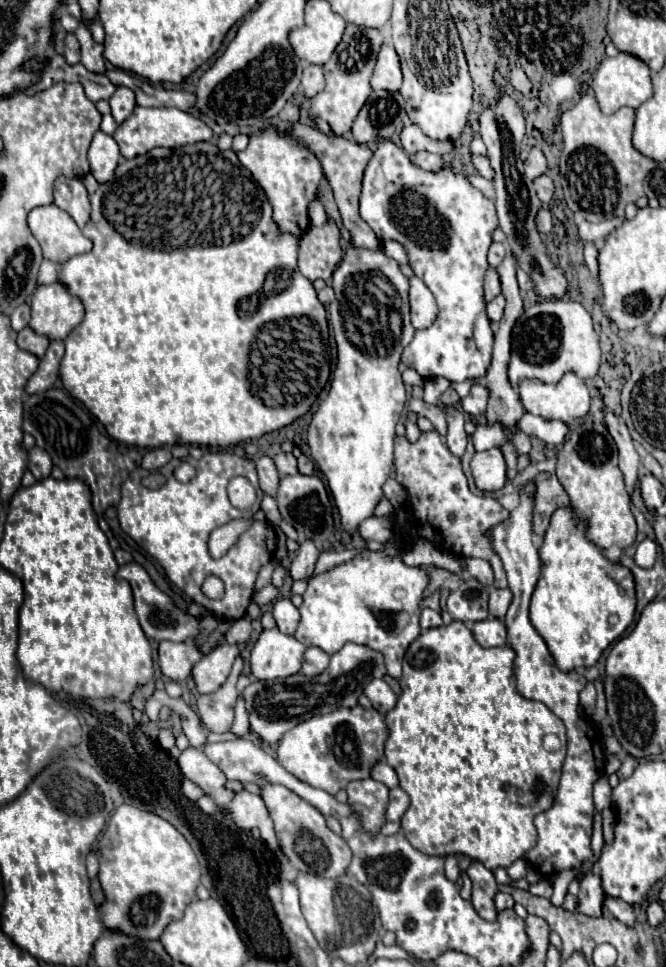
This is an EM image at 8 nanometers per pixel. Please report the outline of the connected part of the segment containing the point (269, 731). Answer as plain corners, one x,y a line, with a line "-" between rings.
346,644
342,650
330,656
328,668
320,676
304,676
302,672
272,682
252,682
244,692
246,710
250,718
250,728
256,732
262,742
276,744
284,732
294,728
296,724
310,720
318,714
328,714
340,708
352,708
358,704
358,698
364,690
364,668
366,668
366,684
372,680
372,674
386,674
380,652
372,652
370,648
358,644

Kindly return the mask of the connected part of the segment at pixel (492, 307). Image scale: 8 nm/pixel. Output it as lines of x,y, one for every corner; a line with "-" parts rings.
502,294
496,296
496,298
488,304
488,318
490,318
492,322
498,322
498,320
502,318
502,314
504,314
504,306
506,306
504,296
502,296

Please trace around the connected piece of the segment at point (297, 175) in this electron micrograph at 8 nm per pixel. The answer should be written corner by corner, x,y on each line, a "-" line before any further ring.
272,126
264,128
258,136
252,136
248,148
238,152
238,158
242,166
252,172
254,180
264,188
268,200
272,202
274,222
278,224
280,234
290,234
300,240
310,226
310,200
316,198
316,186
324,176
320,160
292,138
280,136
280,132

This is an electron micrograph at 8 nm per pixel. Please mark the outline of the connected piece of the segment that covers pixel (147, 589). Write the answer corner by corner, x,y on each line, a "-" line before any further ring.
130,562
130,564
124,564
118,568
116,572
116,578
122,578
122,580
128,580
130,586
132,586
132,592
134,592
134,606
136,606
136,614
138,614
138,620
140,620
140,626
144,630
144,634
148,638
154,638
154,640
172,640
172,642
190,642
196,634
198,634
198,620
192,618
190,614
184,614
180,608
174,606
174,602
164,594
160,592
148,572
136,564
136,562

